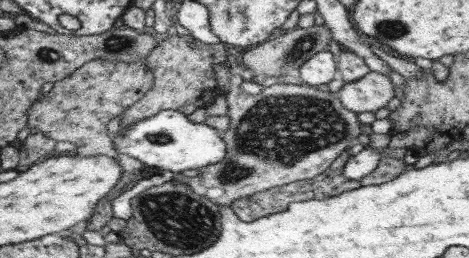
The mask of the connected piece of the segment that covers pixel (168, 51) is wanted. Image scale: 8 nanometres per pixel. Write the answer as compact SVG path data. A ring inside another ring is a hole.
M193 35L163 36L158 47L147 56L149 69L153 71L153 87L143 99L133 103L125 113L121 113L119 127L127 129L139 120L153 117L163 110L175 110L187 115L211 105L219 97L219 81L215 77L215 65L226 63L227 53L223 43L207 45L197 41Z

